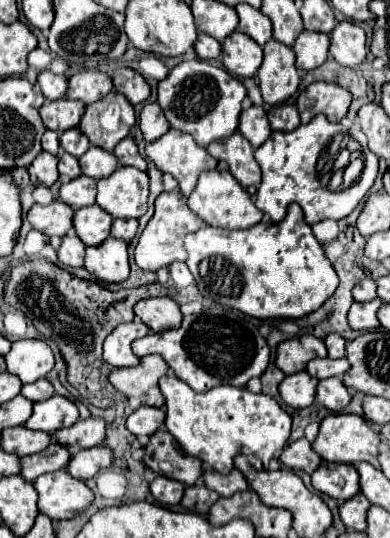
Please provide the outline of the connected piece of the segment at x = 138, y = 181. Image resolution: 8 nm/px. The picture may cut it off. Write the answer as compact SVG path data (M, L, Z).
M119 167L113 175L99 181L97 205L111 217L139 219L147 211L149 177L135 167Z

